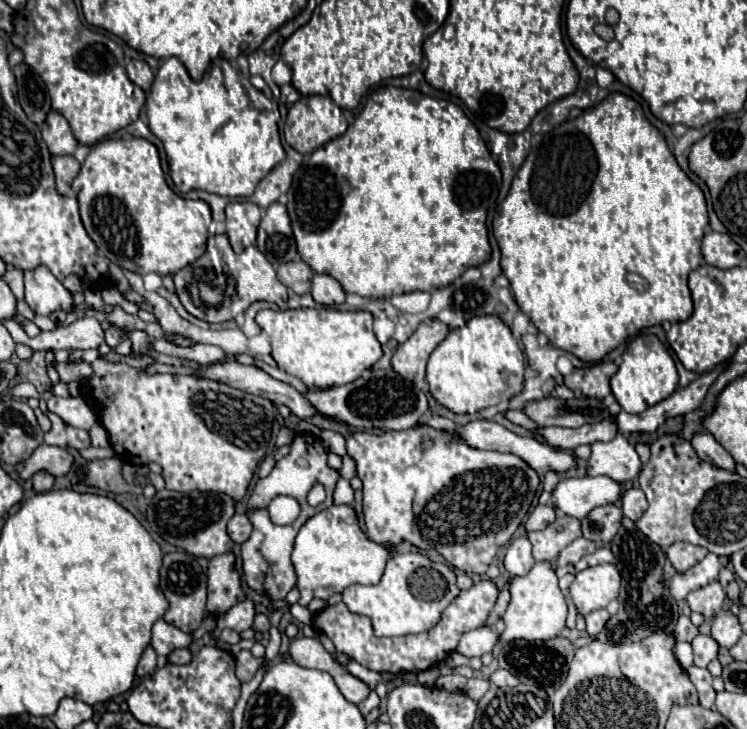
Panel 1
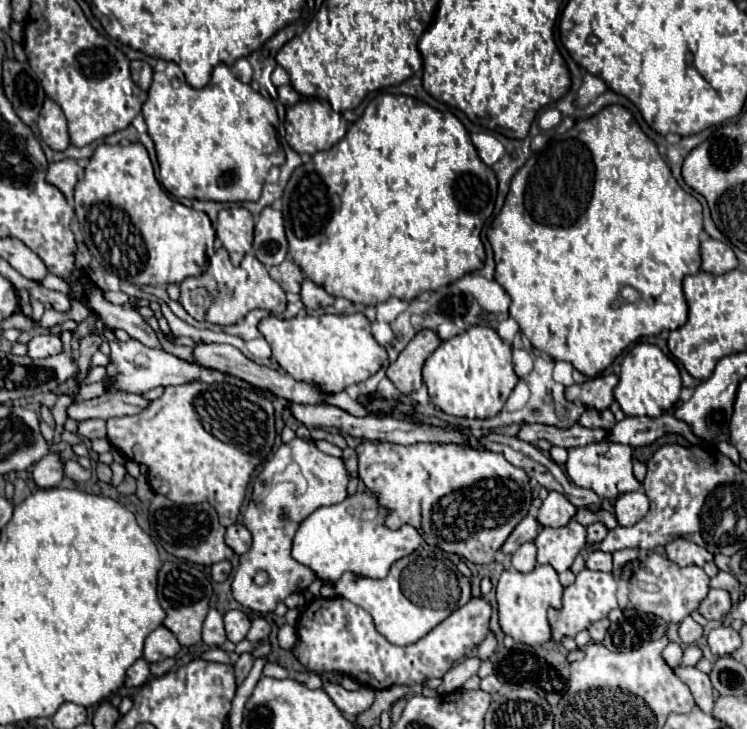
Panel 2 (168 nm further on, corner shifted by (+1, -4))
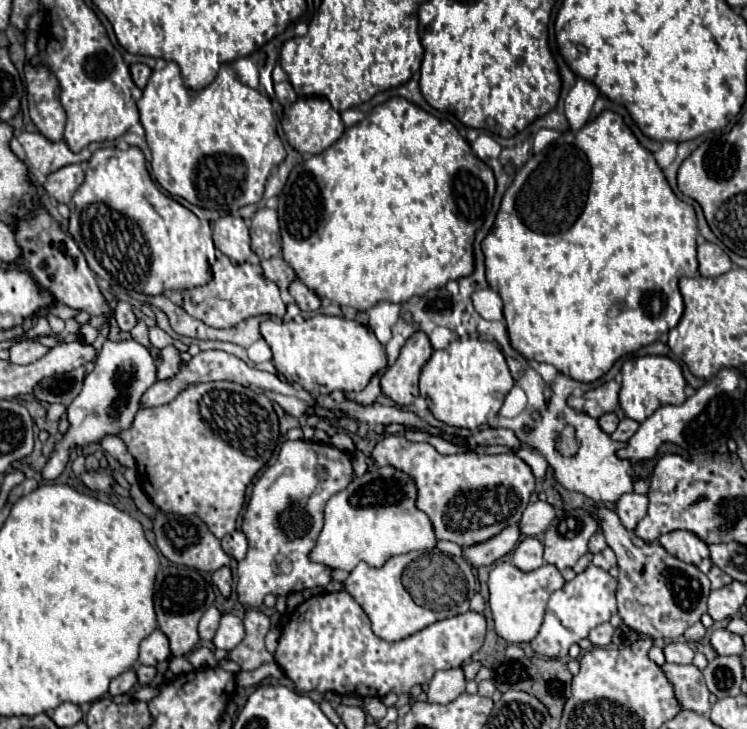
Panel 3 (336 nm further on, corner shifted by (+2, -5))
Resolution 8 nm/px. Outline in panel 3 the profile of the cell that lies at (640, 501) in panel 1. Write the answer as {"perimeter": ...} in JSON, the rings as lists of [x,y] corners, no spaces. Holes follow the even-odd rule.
{"perimeter":[[[634,491],[622,495],[620,501],[616,503],[616,515],[620,517],[622,525],[628,531],[634,531],[638,521],[644,519],[646,509],[648,509],[648,497],[646,495],[638,495]]]}

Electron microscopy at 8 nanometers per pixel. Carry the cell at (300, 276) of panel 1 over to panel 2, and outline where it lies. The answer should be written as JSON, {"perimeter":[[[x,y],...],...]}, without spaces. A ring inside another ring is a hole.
{"perimeter":[[[285,260],[285,262],[281,262],[279,266],[273,266],[271,270],[269,270],[269,274],[271,274],[271,278],[275,280],[275,282],[279,282],[279,286],[285,290],[285,292],[293,292],[293,294],[299,294],[301,292],[301,284],[303,284],[303,280],[305,280],[305,276],[303,276],[303,272],[299,270],[299,266],[293,262],[293,260]]]}

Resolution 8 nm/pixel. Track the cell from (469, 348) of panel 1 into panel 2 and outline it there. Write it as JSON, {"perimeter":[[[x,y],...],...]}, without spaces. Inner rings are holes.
{"perimeter":[[[475,324],[467,332],[441,342],[441,346],[427,358],[423,366],[423,384],[429,390],[431,402],[441,408],[445,414],[451,416],[463,416],[463,418],[491,418],[495,416],[507,402],[509,394],[513,392],[515,384],[519,382],[519,376],[513,370],[513,348],[499,338],[499,334],[489,328]]]}

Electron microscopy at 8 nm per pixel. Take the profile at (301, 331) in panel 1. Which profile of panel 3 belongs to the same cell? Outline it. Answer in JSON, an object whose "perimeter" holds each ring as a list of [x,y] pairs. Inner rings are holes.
{"perimeter":[[[316,315],[302,323],[266,319],[260,323],[260,333],[274,353],[274,367],[288,383],[298,383],[314,395],[332,391],[362,391],[370,379],[386,369],[386,351],[376,335],[362,323],[344,317]]]}

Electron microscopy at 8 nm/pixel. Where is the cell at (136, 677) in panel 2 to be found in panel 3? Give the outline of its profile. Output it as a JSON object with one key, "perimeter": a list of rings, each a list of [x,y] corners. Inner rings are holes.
{"perimeter":[[[130,669],[130,671],[126,671],[126,673],[122,673],[122,675],[118,675],[118,677],[112,679],[108,693],[110,693],[112,697],[116,697],[116,695],[124,695],[124,693],[130,693],[136,685],[138,685],[136,673],[134,673],[134,669]]]}

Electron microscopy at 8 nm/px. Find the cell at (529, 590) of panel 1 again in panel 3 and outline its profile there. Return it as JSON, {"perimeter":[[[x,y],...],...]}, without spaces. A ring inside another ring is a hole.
{"perimeter":[[[500,561],[494,565],[488,577],[488,591],[490,591],[490,609],[494,619],[496,633],[506,639],[508,643],[522,643],[532,641],[542,625],[544,609],[548,603],[548,597],[552,591],[560,589],[564,585],[564,579],[560,571],[554,565],[542,565],[540,569],[534,569],[530,573],[522,573],[516,565],[508,561]]]}

